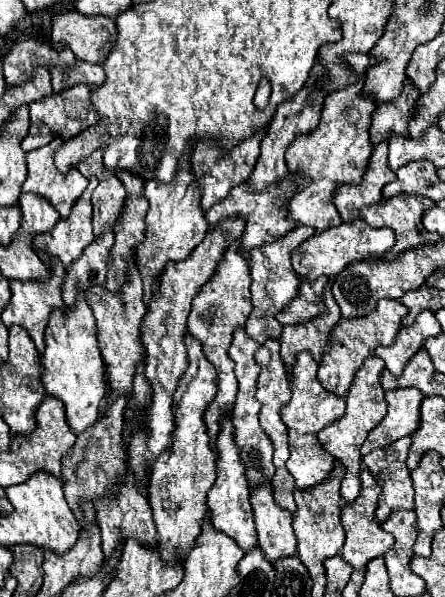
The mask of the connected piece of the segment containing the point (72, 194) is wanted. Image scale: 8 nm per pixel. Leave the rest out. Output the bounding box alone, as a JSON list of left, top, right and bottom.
[22,138,88,218]

